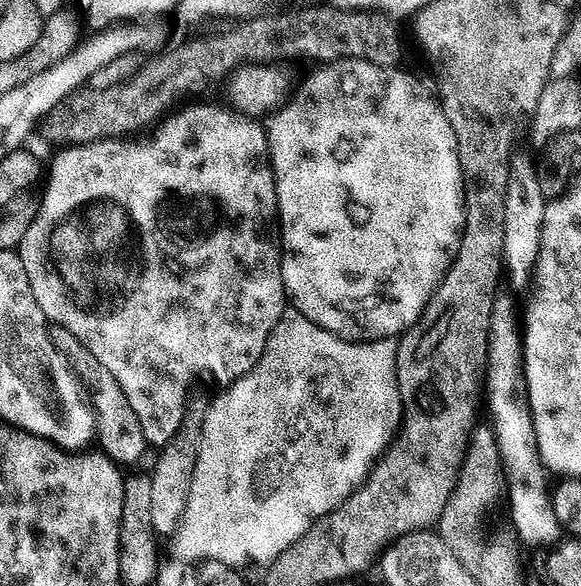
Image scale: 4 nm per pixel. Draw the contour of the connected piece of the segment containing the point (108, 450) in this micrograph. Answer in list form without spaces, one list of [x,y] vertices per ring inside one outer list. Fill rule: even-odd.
[[[51,328],[51,341],[58,352],[67,360],[67,367],[74,372],[79,379],[80,385],[85,393],[85,399],[95,413],[95,440],[98,447],[108,458],[120,466],[135,464],[143,456],[143,451],[149,448],[145,434],[141,434],[141,422],[137,422],[137,414],[133,414],[133,406],[129,406],[129,398],[125,398],[125,390],[117,386],[117,378],[69,334],[64,328]]]

